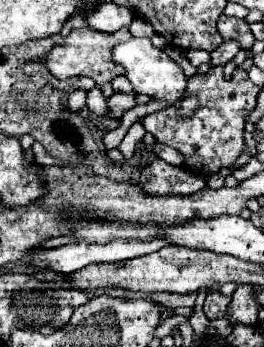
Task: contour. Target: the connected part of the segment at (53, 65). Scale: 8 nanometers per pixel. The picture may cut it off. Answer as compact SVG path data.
M90 27L76 29L64 39L62 45L56 45L48 53L46 65L48 65L50 73L58 79L82 75L82 77L92 77L96 81L96 85L104 85L104 83L112 81L114 77L124 75L124 69L120 65L114 65L114 61L112 61L112 49L114 49L114 45L126 41L128 37L130 37L128 29L118 29L114 33L100 33L100 31L94 31Z

